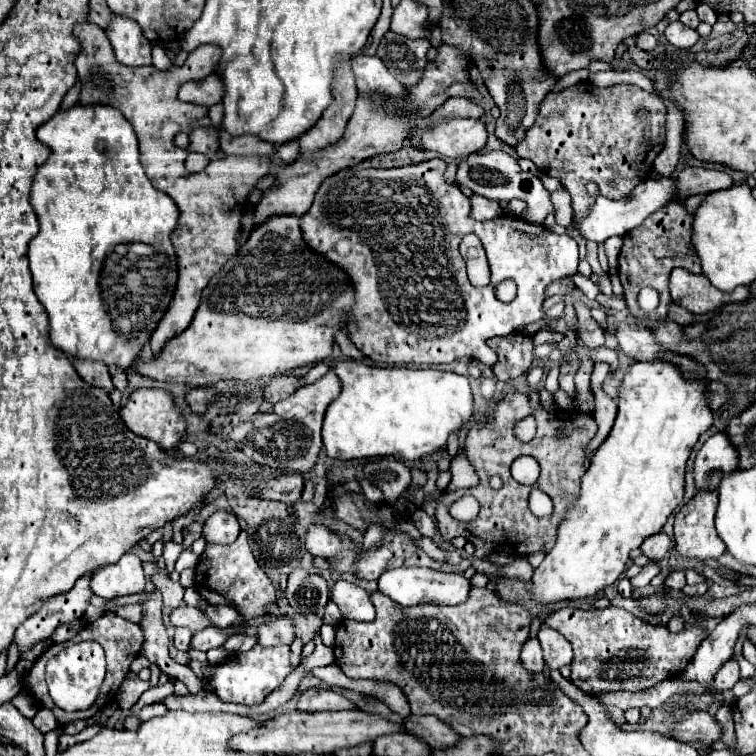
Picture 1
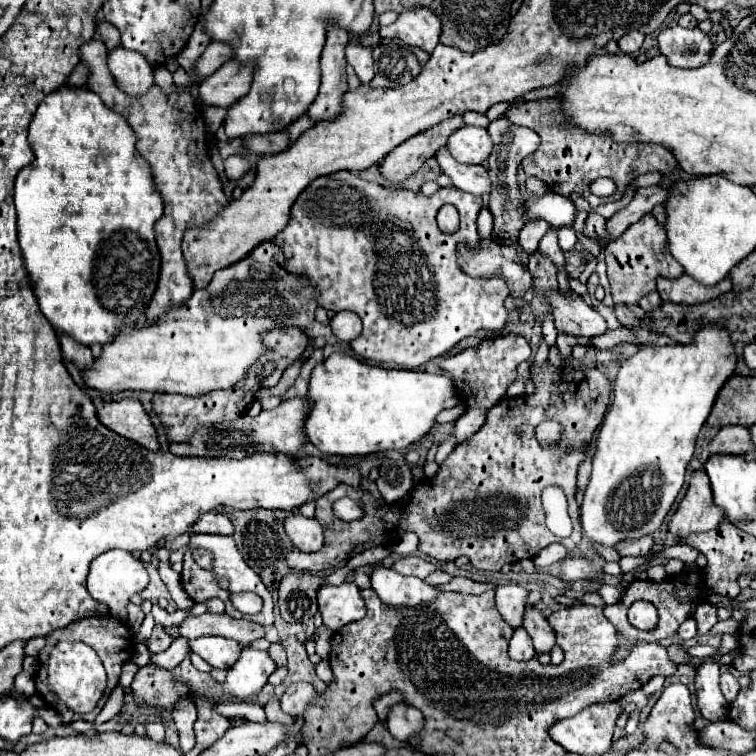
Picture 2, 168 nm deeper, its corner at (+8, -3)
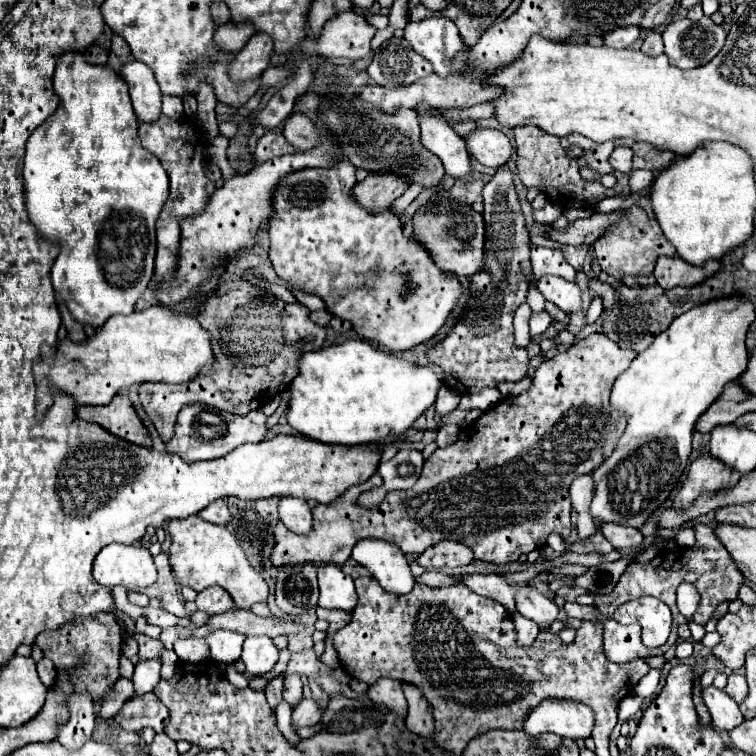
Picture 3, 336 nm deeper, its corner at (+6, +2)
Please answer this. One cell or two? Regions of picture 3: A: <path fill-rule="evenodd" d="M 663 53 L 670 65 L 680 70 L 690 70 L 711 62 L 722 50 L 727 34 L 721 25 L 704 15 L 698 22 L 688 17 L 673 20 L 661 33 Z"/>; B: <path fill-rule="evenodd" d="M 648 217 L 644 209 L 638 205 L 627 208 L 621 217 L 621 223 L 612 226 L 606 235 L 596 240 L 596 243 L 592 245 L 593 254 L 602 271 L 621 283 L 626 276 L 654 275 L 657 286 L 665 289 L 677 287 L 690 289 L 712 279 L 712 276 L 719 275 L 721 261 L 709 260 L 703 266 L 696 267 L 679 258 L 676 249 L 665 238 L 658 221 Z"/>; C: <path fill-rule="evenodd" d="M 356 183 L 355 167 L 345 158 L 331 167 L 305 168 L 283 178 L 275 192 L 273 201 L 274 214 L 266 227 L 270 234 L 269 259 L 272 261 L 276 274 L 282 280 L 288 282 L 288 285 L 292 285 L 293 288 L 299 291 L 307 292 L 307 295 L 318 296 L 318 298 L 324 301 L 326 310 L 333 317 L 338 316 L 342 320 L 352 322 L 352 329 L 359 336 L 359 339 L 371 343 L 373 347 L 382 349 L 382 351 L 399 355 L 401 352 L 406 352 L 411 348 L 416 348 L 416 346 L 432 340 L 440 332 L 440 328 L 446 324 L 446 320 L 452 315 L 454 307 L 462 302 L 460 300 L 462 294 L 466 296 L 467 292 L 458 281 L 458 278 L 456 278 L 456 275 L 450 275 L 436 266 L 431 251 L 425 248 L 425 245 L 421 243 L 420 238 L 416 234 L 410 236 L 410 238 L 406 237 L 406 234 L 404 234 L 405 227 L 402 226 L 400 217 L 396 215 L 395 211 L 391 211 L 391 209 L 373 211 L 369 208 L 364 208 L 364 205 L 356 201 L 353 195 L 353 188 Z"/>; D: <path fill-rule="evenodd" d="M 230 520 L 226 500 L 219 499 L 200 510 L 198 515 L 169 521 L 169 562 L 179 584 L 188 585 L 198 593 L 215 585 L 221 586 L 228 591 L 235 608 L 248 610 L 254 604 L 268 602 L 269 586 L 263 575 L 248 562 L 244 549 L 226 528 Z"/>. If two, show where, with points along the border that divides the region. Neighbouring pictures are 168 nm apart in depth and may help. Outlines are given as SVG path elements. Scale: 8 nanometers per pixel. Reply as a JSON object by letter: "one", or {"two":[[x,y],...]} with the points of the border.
{"A":"one","B":{"two":[[676,256],[662,255],[655,262],[653,274]]},"C":"one","D":{"two":[[197,515],[205,521],[225,526]]}}

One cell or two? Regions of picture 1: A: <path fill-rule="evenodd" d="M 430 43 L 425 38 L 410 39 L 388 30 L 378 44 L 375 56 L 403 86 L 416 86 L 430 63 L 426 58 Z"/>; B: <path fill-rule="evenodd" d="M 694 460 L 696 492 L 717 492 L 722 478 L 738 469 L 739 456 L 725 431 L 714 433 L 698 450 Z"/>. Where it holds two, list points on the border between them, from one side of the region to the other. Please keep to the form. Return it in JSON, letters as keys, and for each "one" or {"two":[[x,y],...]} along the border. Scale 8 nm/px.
{"A":"one","B":"one"}

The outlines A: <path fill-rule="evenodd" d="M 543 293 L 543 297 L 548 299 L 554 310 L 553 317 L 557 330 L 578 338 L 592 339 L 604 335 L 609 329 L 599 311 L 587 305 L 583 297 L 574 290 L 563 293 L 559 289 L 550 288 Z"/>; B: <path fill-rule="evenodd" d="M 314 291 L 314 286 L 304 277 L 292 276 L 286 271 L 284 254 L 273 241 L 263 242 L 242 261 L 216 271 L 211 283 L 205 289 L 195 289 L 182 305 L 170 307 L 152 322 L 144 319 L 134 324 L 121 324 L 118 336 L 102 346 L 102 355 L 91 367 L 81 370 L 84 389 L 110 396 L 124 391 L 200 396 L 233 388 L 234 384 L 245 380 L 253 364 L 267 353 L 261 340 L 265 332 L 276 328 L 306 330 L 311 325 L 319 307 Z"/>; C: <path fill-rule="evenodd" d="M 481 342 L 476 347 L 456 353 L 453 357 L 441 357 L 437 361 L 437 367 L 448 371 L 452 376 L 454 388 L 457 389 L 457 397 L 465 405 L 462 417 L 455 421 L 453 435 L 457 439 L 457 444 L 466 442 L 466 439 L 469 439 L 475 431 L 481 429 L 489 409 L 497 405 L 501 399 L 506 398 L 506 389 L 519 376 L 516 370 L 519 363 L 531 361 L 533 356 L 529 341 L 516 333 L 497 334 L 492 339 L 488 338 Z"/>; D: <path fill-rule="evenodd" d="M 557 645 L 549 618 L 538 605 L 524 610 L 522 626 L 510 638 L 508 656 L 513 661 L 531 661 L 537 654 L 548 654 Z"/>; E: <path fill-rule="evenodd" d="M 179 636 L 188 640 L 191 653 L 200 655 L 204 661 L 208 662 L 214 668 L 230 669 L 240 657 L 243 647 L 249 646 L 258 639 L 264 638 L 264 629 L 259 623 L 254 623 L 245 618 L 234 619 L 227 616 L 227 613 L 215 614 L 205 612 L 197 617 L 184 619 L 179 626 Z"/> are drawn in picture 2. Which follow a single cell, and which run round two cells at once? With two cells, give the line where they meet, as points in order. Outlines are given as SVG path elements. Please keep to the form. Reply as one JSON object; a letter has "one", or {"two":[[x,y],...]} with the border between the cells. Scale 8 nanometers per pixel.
{"A":"one","B":"one","C":"one","D":{"two":[[522,626],[531,639],[536,654]]},"E":{"two":[[189,640],[212,634],[232,638],[242,647]]}}

